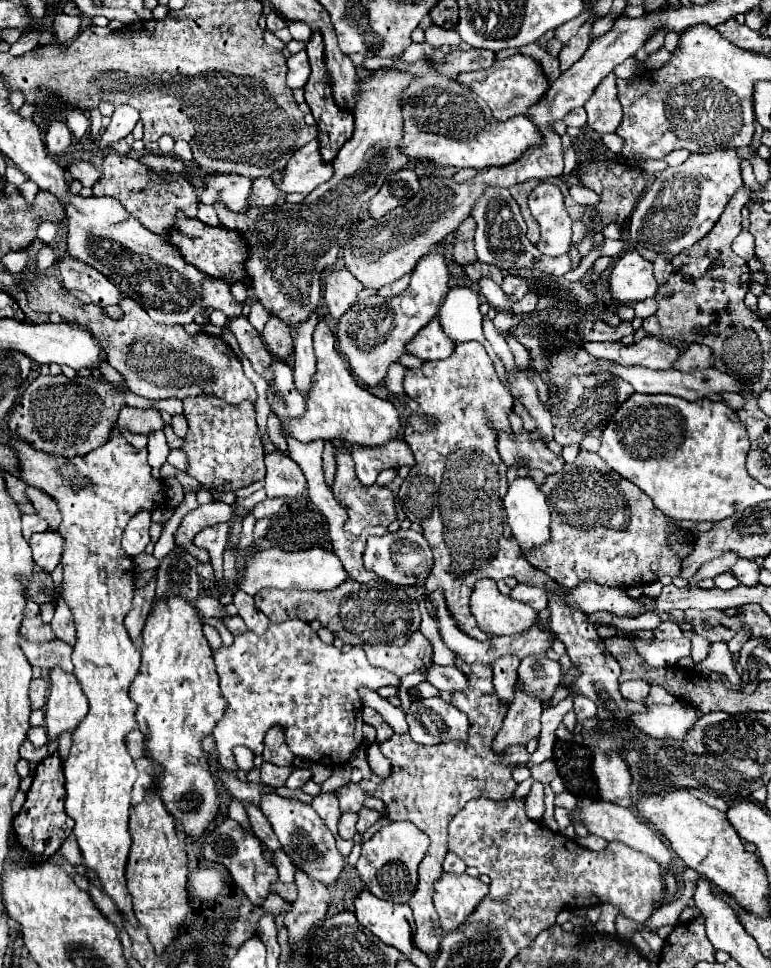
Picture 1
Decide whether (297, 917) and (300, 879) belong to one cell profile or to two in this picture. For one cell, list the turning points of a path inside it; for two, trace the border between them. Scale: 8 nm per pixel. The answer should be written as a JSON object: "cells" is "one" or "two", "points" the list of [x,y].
{"cells":"one","points":[[296,912],[306,904]]}

